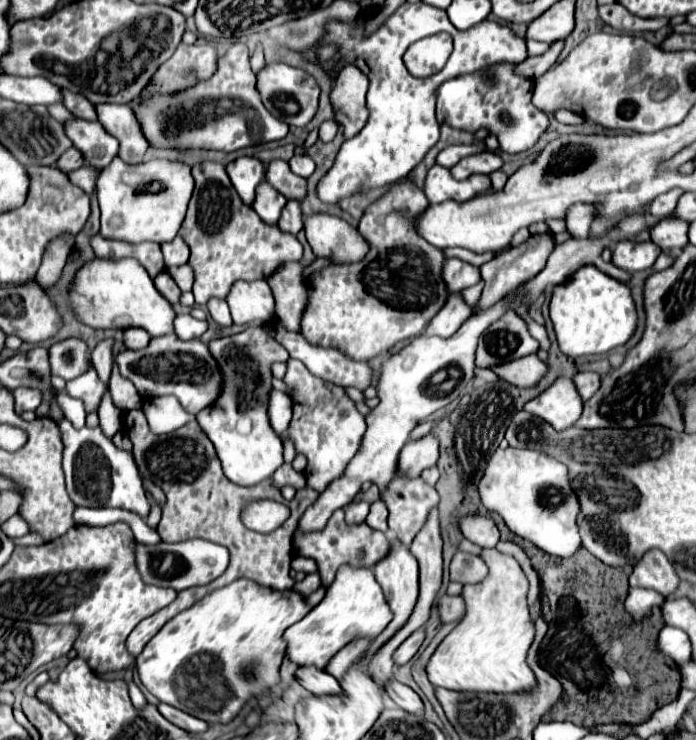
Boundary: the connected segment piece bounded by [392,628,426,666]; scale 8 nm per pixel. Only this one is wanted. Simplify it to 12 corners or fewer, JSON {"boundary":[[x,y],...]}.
{"boundary":[[424,628],[414,630],[394,652],[402,666],[412,660],[424,640]]}

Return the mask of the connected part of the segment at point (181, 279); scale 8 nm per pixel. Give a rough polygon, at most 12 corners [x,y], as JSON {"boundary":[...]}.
{"boundary":[[188,264],[168,268],[182,292],[192,290],[194,272]]}

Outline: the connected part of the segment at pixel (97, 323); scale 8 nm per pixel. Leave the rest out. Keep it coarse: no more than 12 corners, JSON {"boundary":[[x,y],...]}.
{"boundary":[[94,258],[68,290],[90,328],[174,332],[174,310],[134,262]]}

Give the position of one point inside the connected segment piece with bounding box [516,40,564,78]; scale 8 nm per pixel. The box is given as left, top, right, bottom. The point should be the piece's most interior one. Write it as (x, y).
(534, 67)

